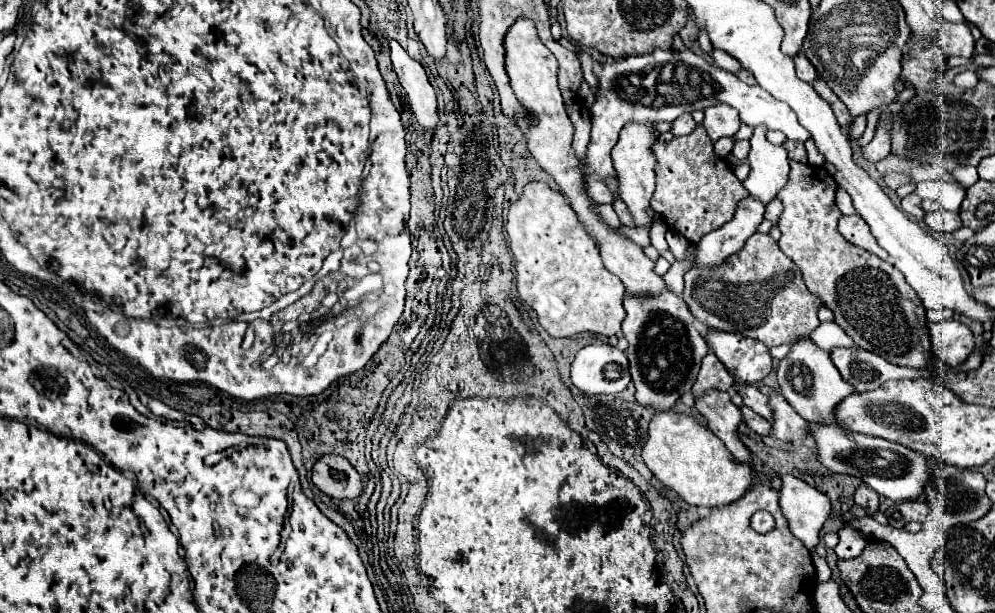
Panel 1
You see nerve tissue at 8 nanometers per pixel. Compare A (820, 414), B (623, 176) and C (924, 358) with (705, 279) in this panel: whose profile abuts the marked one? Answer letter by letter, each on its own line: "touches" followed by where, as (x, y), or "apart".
A: touches (798, 338)
B: apart
C: touches (800, 271)

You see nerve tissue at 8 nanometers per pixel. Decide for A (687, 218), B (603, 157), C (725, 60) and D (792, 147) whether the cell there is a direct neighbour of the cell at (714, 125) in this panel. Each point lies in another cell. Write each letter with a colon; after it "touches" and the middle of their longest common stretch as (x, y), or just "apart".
A: touches (707, 133)
B: touches (728, 105)
C: apart
D: apart

